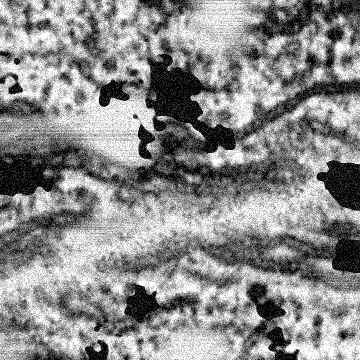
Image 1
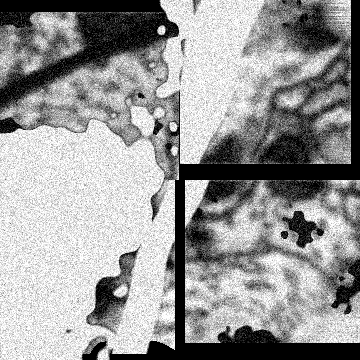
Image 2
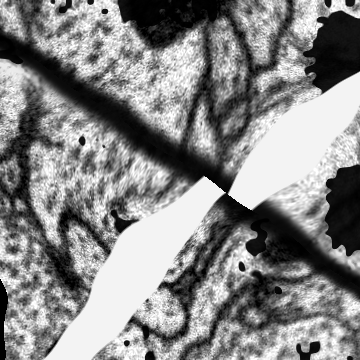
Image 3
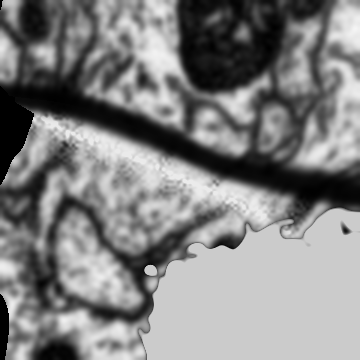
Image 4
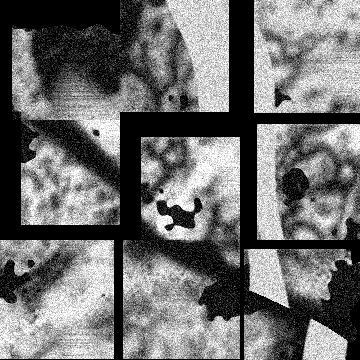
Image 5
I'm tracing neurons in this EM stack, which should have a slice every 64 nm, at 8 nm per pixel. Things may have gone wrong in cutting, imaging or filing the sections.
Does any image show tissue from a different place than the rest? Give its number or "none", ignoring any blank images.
1

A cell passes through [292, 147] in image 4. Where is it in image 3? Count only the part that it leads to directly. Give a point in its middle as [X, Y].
[233, 123]

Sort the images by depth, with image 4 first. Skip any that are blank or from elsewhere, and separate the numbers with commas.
4, 5, 3, 2

